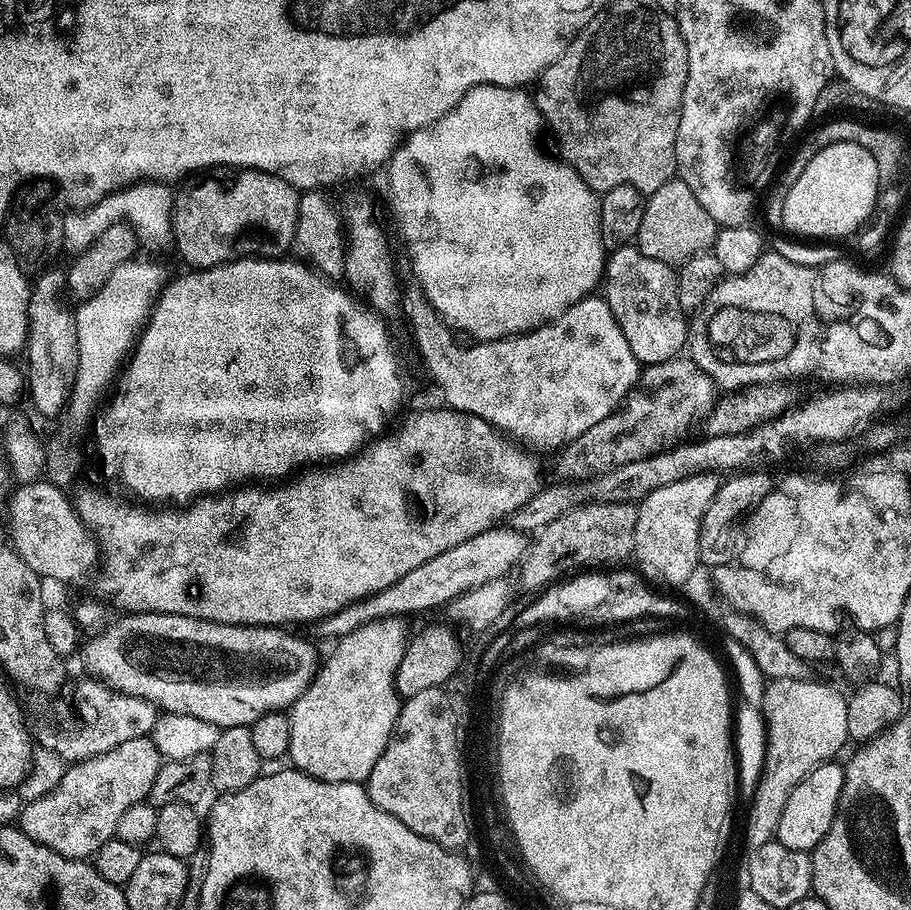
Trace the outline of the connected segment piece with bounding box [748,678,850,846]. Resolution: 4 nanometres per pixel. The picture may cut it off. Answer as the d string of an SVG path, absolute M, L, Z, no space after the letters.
M815 678L807 680L774 680L767 685L762 705L764 723L767 725L767 744L765 746L764 768L760 774L756 789L750 796L752 809L748 812L749 845L764 844L773 839L778 830L778 818L782 818L782 806L786 806L786 798L790 798L790 790L810 774L820 764L829 763L849 743L847 732L847 702L843 692L831 688L828 684L819 684Z

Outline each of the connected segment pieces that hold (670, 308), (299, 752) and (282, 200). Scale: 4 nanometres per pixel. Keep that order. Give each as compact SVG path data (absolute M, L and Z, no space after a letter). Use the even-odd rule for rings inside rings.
M646 262L642 276L628 276L628 290L602 290L618 326L626 338L634 358L647 366L675 360L685 351L688 342L689 317L678 302L677 269L666 262Z
M386 616L380 620L370 621L368 624L358 626L350 634L341 636L335 641L336 649L325 660L323 657L322 663L316 669L316 675L308 683L308 689L292 703L290 709L290 750L287 754L291 767L298 769L300 772L305 772L308 776L313 776L326 782L354 782L359 784L367 781L370 770L374 770L374 762L378 762L378 758L382 758L382 750L386 750L386 746L392 737L392 731L396 729L396 719L400 717L402 697L396 691L396 671L402 662L402 654L406 650L410 639L410 631L408 632L408 628L404 623L405 621L401 617Z
M221 166L193 175L184 186L174 196L172 238L174 248L180 251L181 258L193 269L215 268L229 260L276 258L292 248L301 193L282 178L256 168Z

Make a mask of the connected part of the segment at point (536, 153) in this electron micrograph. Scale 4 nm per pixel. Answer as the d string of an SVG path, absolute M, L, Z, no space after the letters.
M477 84L476 87L469 90L460 101L450 109L442 118L438 118L434 123L419 128L417 132L411 132L396 149L391 160L386 165L386 173L388 172L388 196L392 199L392 216L396 219L396 224L400 227L400 236L404 239L404 244L408 247L408 256L412 259L412 272L416 275L415 283L423 292L426 299L430 302L430 306L434 306L434 310L444 319L445 324L453 329L465 332L466 335L472 336L473 341L483 342L486 340L505 340L507 336L518 336L522 332L532 332L535 328L541 328L543 324L549 324L552 320L557 320L571 304L577 304L579 300L584 299L593 291L592 288L601 283L604 275L604 265L606 263L606 249L602 242L602 234L600 233L600 196L596 193L587 182L582 179L578 173L573 170L563 159L557 158L555 155L547 156L540 149L540 128L542 129L542 117L539 110L536 109L535 99L531 95L528 96L523 87L503 88L502 86L494 86L493 84Z

